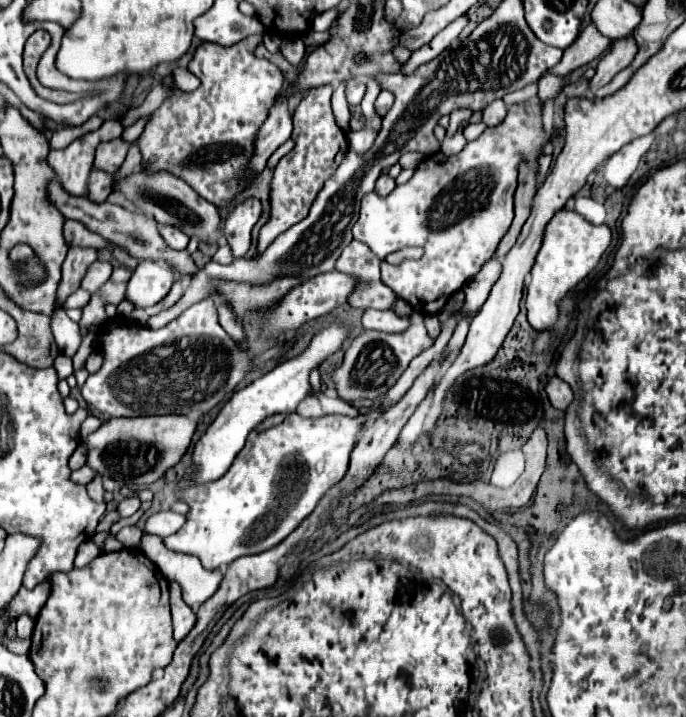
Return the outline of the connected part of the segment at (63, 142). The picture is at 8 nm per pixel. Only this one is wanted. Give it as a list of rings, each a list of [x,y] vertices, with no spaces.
[[[92,116],[88,122],[84,122],[82,126],[68,126],[68,128],[60,128],[52,134],[50,138],[50,148],[66,148],[72,140],[76,140],[78,136],[90,132],[92,128],[98,128],[102,124],[102,118]]]

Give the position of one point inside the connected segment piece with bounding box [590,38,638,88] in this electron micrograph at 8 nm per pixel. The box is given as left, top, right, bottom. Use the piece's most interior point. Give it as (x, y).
(623, 51)

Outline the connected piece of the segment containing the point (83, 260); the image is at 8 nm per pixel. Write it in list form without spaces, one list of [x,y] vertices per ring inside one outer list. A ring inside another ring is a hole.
[[[70,248],[68,250],[68,256],[62,264],[62,280],[56,292],[54,310],[60,310],[64,306],[64,300],[80,288],[82,278],[86,276],[90,264],[96,262],[96,258],[98,258],[98,252],[94,248]]]

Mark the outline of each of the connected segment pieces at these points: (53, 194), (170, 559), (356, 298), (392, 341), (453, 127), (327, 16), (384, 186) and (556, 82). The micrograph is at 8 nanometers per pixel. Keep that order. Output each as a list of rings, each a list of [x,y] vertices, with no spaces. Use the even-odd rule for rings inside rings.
[[[52,178],[48,182],[48,200],[50,204],[54,204],[66,218],[72,218],[72,220],[78,220],[82,222],[88,230],[104,236],[108,242],[124,248],[130,256],[138,258],[138,260],[160,260],[160,262],[166,262],[170,264],[176,272],[180,272],[182,276],[190,276],[194,274],[196,266],[190,258],[190,254],[186,250],[170,250],[166,246],[166,242],[162,240],[162,236],[158,234],[158,228],[156,228],[156,220],[154,218],[148,218],[140,212],[130,212],[122,206],[116,206],[116,204],[110,204],[110,202],[102,202],[102,204],[92,204],[88,198],[82,198],[82,196],[70,196],[68,192],[62,190],[62,186],[58,184],[56,178]]]
[[[144,534],[142,552],[162,570],[168,580],[176,580],[180,584],[182,598],[192,608],[204,604],[222,582],[220,570],[206,570],[198,558],[168,550],[158,536]]]
[[[352,240],[346,250],[342,250],[334,270],[356,280],[356,290],[348,298],[352,308],[390,310],[396,302],[396,294],[380,280],[380,260],[362,242]]]
[[[414,312],[410,316],[410,320],[412,320],[412,326],[404,334],[384,334],[384,332],[368,330],[350,342],[350,346],[344,354],[344,362],[332,374],[332,382],[336,384],[338,398],[342,398],[348,404],[356,404],[358,408],[360,408],[360,400],[364,400],[364,398],[368,398],[368,400],[380,398],[396,384],[396,380],[402,376],[402,372],[406,370],[410,360],[414,356],[418,356],[422,350],[432,346],[434,340],[426,334],[424,316]]]
[[[454,110],[450,114],[450,126],[446,128],[446,136],[454,136],[454,132],[458,130],[458,126],[462,122],[468,122],[470,116],[472,116],[472,110]]]
[[[330,8],[330,10],[322,12],[322,14],[318,14],[318,16],[314,18],[312,30],[318,30],[318,32],[322,32],[322,28],[328,28],[328,26],[332,26],[332,24],[334,24],[334,20],[338,18],[338,14],[340,14],[340,12],[342,12],[340,8]]]
[[[382,174],[378,180],[376,180],[376,192],[380,194],[380,196],[386,196],[386,194],[390,194],[392,190],[394,190],[394,186],[396,186],[396,182],[394,182],[394,178],[390,176],[390,174]]]
[[[546,72],[546,74],[542,74],[540,80],[538,80],[538,98],[540,98],[542,102],[554,100],[554,98],[558,96],[558,92],[562,90],[562,86],[564,86],[564,76]]]

